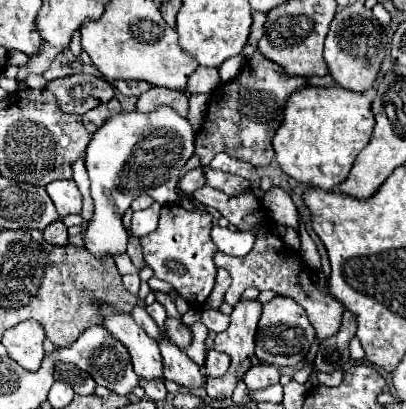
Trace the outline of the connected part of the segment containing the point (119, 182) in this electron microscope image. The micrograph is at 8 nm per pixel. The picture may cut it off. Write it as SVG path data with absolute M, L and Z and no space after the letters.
M159 108L157 112L149 112L149 114L121 112L121 114L111 116L93 134L93 138L85 150L85 168L89 172L91 196L95 202L95 216L85 230L85 248L89 248L89 252L93 252L95 256L105 256L105 254L115 256L115 254L125 252L129 234L127 234L125 226L121 224L123 212L141 194L153 196L153 200L157 200L161 206L175 202L177 200L175 186L179 182L181 168L185 166L185 162L191 158L193 152L195 152L195 130L187 122L187 118L177 116L177 112L173 112L171 108Z

